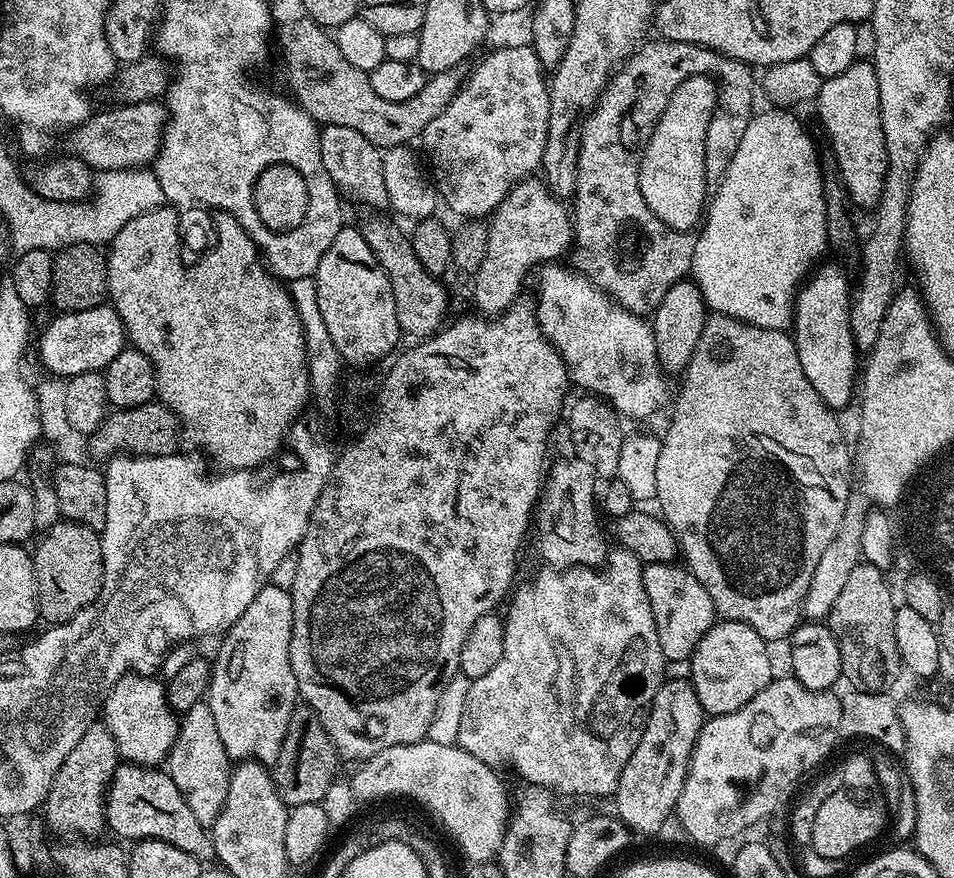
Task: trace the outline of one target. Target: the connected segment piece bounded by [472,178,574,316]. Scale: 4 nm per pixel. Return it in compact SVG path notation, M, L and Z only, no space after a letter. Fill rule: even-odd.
M541 179L521 180L491 213L486 258L475 279L473 303L483 315L500 315L519 299L524 278L532 267L557 261L574 240L569 209L548 191Z

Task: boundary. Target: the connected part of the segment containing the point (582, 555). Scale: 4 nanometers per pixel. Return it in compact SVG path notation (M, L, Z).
M575 458L560 460L553 468L551 465L547 469L540 499L534 510L534 532L540 535L540 556L547 567L599 569L607 560L610 545L604 541L604 532L600 529L596 483L596 472Z

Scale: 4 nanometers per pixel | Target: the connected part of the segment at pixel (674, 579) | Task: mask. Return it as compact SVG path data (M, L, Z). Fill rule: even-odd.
M683 563L645 564L644 585L650 607L654 614L654 623L658 630L658 642L665 661L691 661L692 652L702 642L702 638L717 623L716 607L706 594L706 586L698 582L693 572L689 572Z

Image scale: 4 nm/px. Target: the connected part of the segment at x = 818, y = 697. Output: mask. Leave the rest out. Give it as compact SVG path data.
M777 675L746 706L730 714L708 716L694 742L686 782L676 803L675 819L696 844L720 844L764 820L784 800L784 795L832 752L840 736L842 706L835 691L806 690L795 676Z

